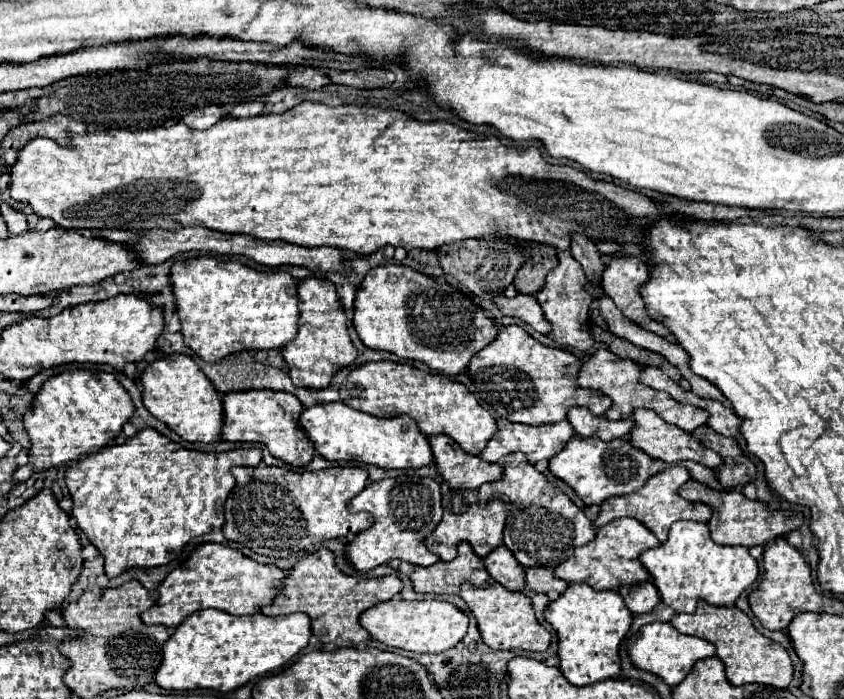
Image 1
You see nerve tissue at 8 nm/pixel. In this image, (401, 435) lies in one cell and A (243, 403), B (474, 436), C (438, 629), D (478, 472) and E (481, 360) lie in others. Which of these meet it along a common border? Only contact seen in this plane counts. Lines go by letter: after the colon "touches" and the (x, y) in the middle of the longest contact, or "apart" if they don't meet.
A: touches (304, 431)
B: touches (385, 417)
C: apart
D: touches (430, 448)
E: apart

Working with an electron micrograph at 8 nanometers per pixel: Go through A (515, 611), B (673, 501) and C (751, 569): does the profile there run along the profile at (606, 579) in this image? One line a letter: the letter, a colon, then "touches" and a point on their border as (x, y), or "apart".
A: apart
B: touches (637, 521)
C: touches (641, 563)

